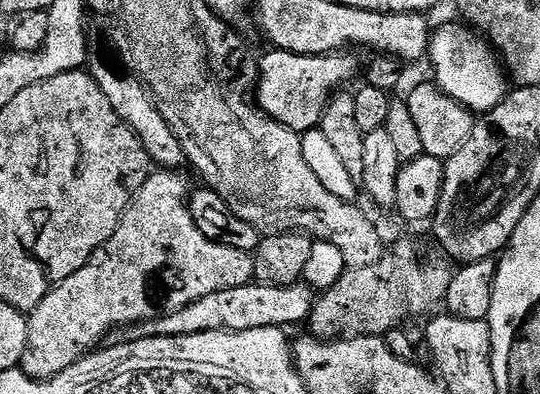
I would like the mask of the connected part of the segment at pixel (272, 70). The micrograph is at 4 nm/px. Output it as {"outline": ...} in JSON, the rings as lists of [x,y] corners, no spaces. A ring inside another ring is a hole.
{"outline":[[[277,48],[270,52],[259,61],[257,104],[274,121],[300,135],[322,122],[327,102],[344,87],[350,86],[347,84],[359,69],[359,61],[351,51],[329,53],[326,57],[306,57]]]}

